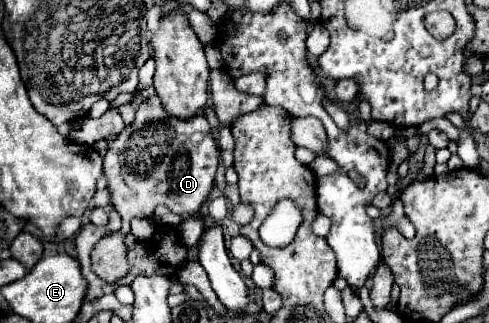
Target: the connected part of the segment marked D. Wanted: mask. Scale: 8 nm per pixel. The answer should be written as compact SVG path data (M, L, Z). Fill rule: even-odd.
M157 94L147 96L137 108L133 124L109 144L103 158L111 206L123 220L121 232L129 232L133 218L149 218L159 204L181 216L181 222L195 216L213 188L217 164L219 148L205 116L179 120L163 110Z

